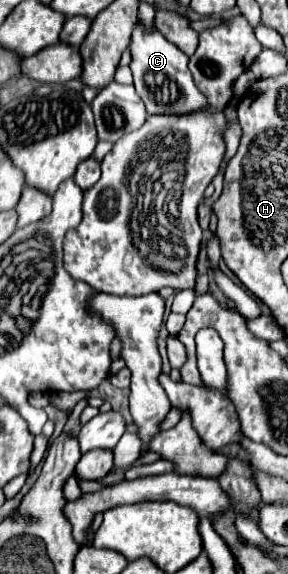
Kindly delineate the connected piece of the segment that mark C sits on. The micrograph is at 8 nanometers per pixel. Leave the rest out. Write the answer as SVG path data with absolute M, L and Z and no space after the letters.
M142 23L134 25L132 41L128 47L132 55L132 75L136 83L136 93L142 97L146 111L154 113L192 113L194 109L208 107L206 97L196 89L190 69L188 69L188 55L180 51L172 41L168 41L156 27L146 29Z

